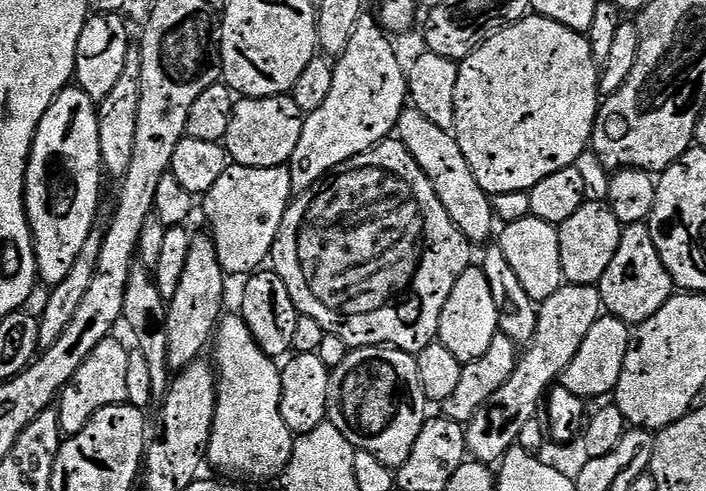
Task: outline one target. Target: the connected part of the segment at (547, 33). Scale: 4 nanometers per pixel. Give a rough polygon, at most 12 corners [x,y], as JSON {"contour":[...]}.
{"contour":[[529,14],[459,61],[478,186],[528,192],[586,152],[581,33]]}

